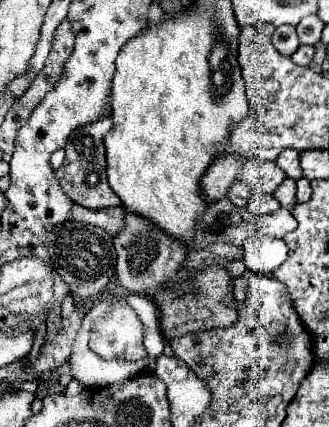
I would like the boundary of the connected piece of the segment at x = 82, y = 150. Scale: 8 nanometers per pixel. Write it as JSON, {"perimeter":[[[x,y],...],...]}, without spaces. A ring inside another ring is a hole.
{"perimeter":[[[85,125],[81,131],[73,131],[69,135],[69,143],[65,145],[65,163],[55,171],[61,189],[79,205],[89,209],[105,209],[113,205],[121,205],[121,199],[113,193],[113,189],[107,183],[105,173],[105,145],[103,135],[111,129],[111,125]]]}

